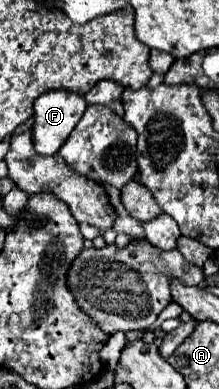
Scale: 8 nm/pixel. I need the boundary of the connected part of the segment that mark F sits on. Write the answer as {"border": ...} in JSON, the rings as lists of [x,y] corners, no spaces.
{"border":[[[48,91],[34,101],[32,141],[38,155],[54,155],[86,111],[82,95],[72,91]]]}

